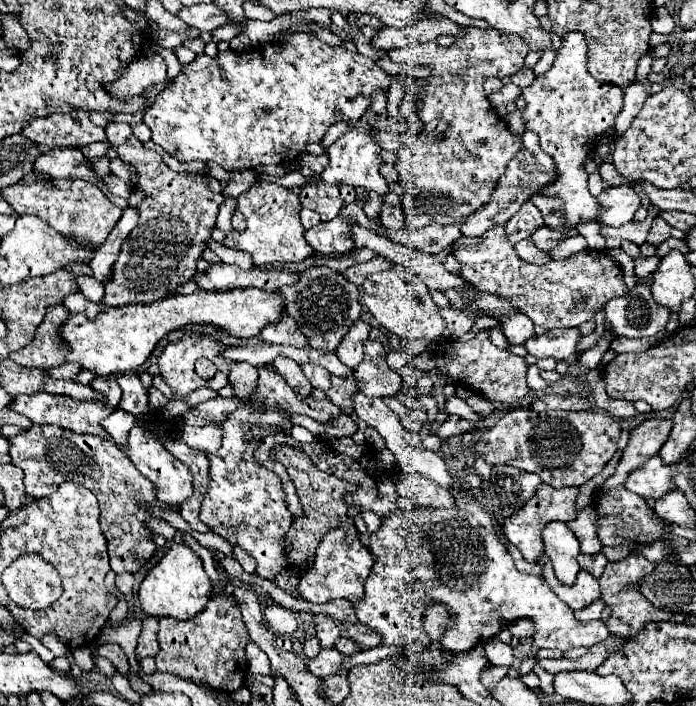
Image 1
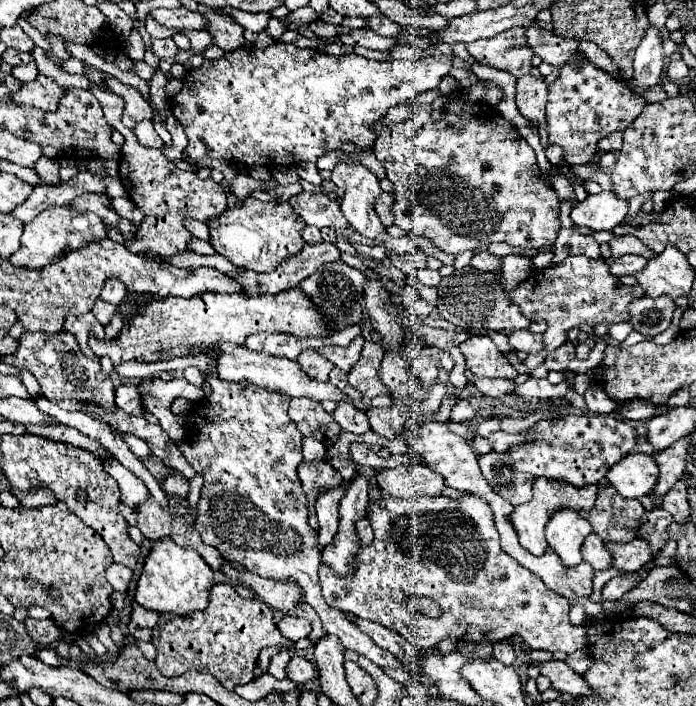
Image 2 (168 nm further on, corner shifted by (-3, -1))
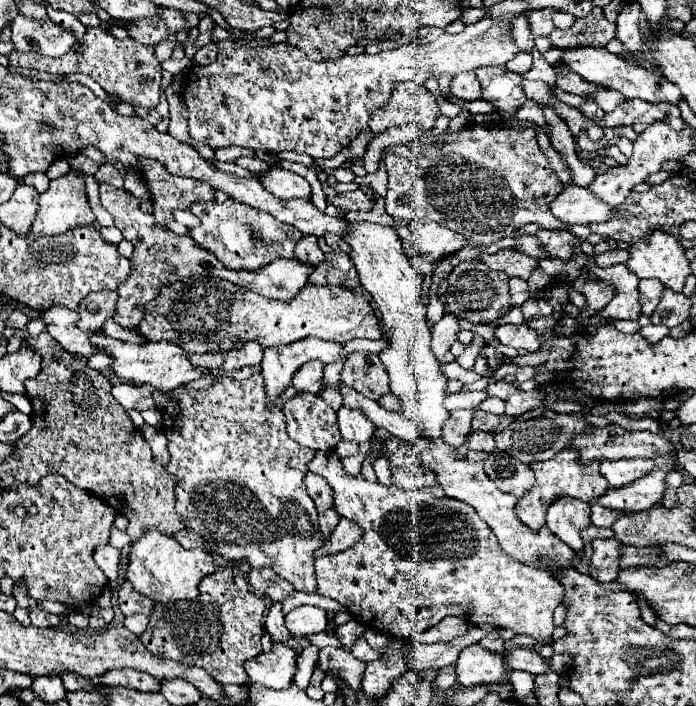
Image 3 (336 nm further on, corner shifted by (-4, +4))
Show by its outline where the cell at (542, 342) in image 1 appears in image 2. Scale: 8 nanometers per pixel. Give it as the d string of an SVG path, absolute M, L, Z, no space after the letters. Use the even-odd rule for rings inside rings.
M517 330L509 336L509 344L513 350L537 354L543 350L543 334L533 334L529 330Z

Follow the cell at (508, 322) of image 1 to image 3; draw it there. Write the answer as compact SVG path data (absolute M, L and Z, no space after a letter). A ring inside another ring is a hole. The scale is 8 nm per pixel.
M478 259L458 263L448 277L448 311L472 323L488 323L500 319L500 315L504 315L510 305L508 279L510 277L504 271L492 271Z

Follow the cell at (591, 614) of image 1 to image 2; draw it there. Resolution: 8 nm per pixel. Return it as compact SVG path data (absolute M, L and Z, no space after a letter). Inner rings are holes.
M631 574L625 578L613 578L603 586L601 600L617 600L621 598L621 594L625 594L625 590L633 588L637 582L639 582L639 574Z

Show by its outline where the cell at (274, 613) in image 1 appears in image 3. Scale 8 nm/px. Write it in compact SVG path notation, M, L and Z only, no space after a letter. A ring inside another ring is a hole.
M302 605L286 613L286 627L294 637L306 637L324 631L328 627L328 617L320 607Z

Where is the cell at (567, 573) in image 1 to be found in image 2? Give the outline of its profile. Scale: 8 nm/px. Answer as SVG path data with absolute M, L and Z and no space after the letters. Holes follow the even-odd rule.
M559 510L549 518L545 526L545 536L549 546L557 552L567 568L581 564L581 544L593 532L591 524L579 516L575 510Z

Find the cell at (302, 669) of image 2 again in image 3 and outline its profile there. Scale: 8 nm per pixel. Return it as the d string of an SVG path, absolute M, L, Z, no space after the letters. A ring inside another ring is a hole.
M272 643L268 653L260 653L254 661L246 661L250 681L270 689L286 689L296 673L296 651L286 643Z

